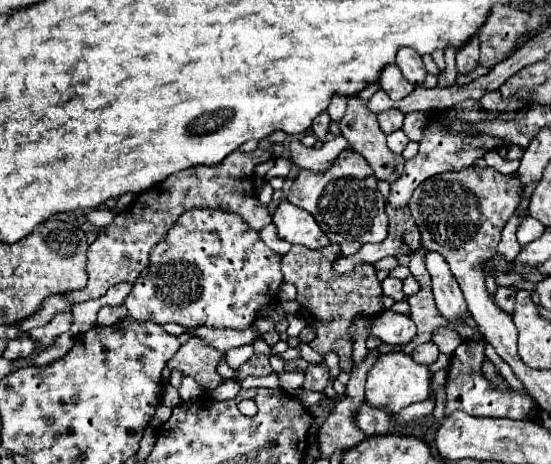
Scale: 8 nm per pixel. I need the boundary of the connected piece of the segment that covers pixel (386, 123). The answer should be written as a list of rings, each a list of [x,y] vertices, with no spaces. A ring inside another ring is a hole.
[[[381,112],[379,116],[379,126],[385,134],[389,132],[395,132],[395,130],[401,130],[403,126],[403,116],[401,112]]]

